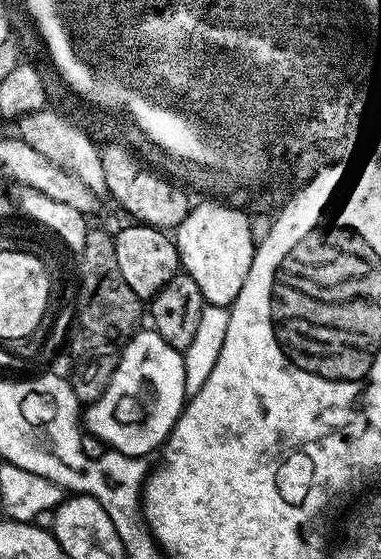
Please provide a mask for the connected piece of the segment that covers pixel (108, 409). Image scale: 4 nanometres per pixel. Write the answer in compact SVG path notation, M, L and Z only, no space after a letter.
M155 328L144 329L137 329L124 343L110 388L82 414L82 426L87 433L100 438L105 447L135 458L151 455L151 450L163 447L186 401L183 353L166 344Z

